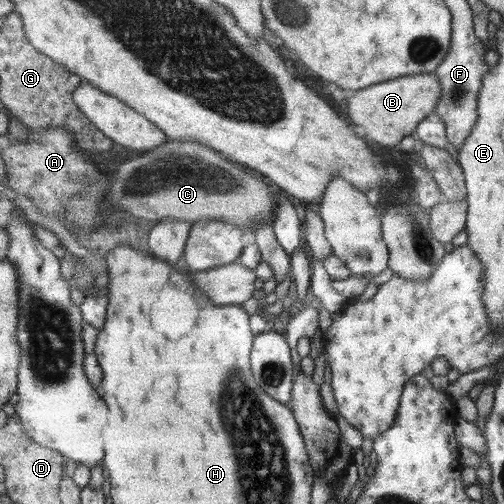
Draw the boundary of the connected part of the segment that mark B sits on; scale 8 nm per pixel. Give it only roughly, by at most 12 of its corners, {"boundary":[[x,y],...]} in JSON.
{"boundary":[[434,72],[355,90],[347,120],[391,148],[434,112]]}

